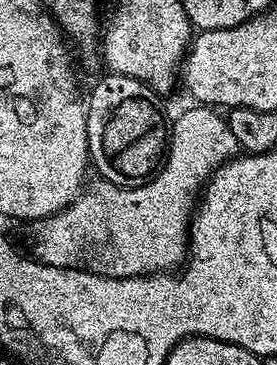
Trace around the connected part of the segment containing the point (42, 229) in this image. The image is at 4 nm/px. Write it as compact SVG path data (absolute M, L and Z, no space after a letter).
M190 105L175 123L173 120L168 131L166 161L158 174L152 176L148 182L139 183L137 187L117 187L112 181L94 177L64 210L33 220L29 224L29 254L39 263L47 263L53 267L78 267L81 264L83 268L113 279L173 272L187 258L190 220L196 214L200 192L214 170L235 158L240 151L236 137L232 137L232 129L225 118L214 111L217 110L210 105Z

